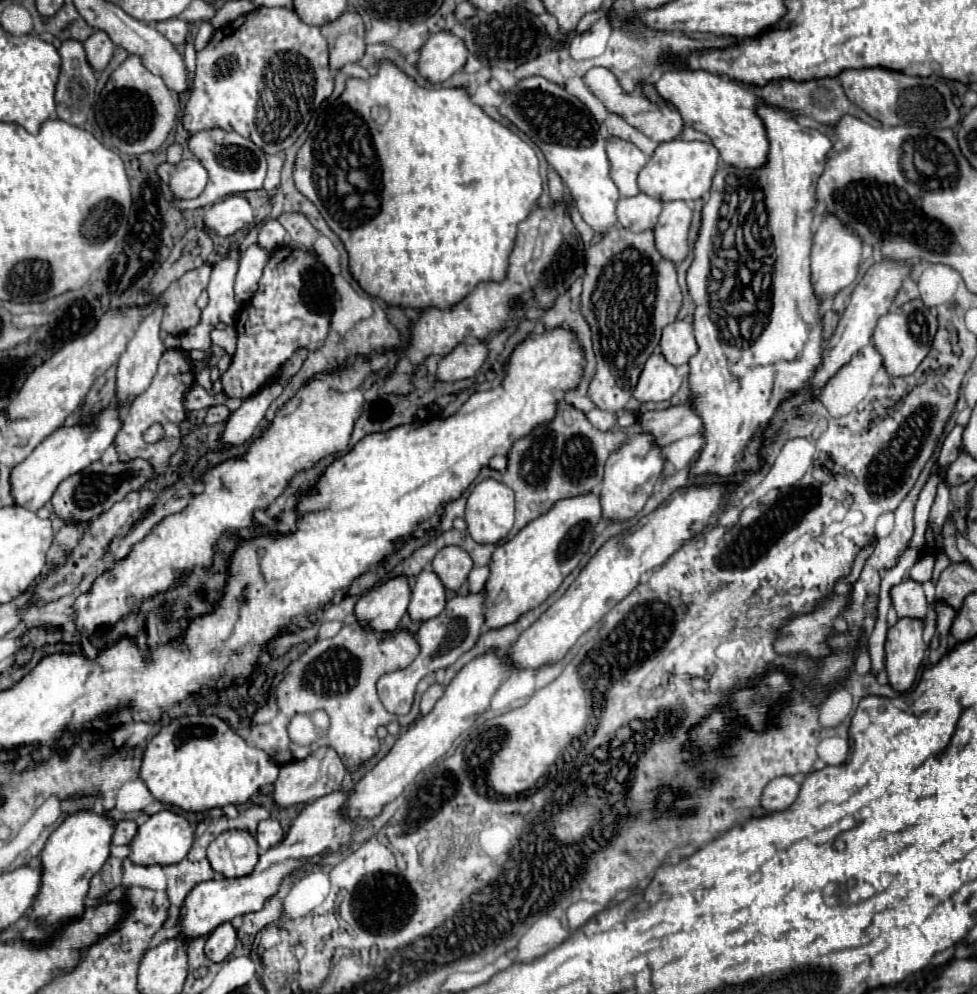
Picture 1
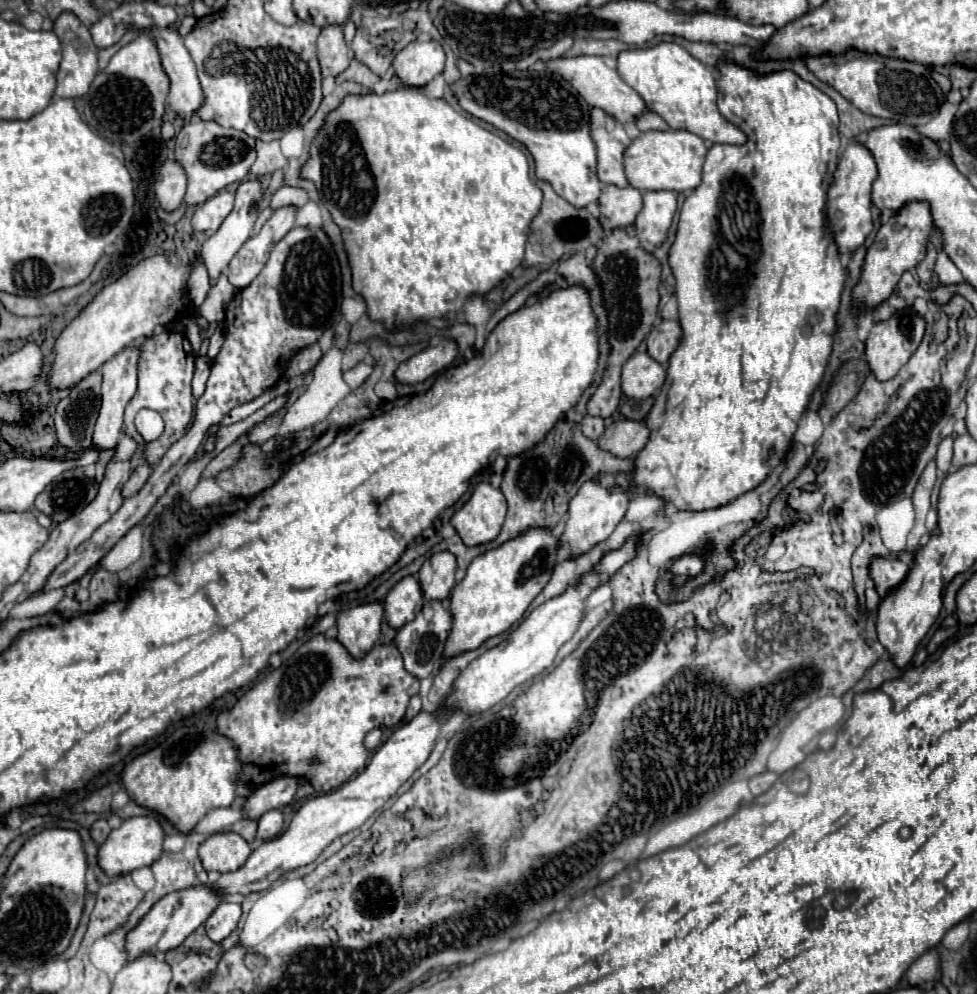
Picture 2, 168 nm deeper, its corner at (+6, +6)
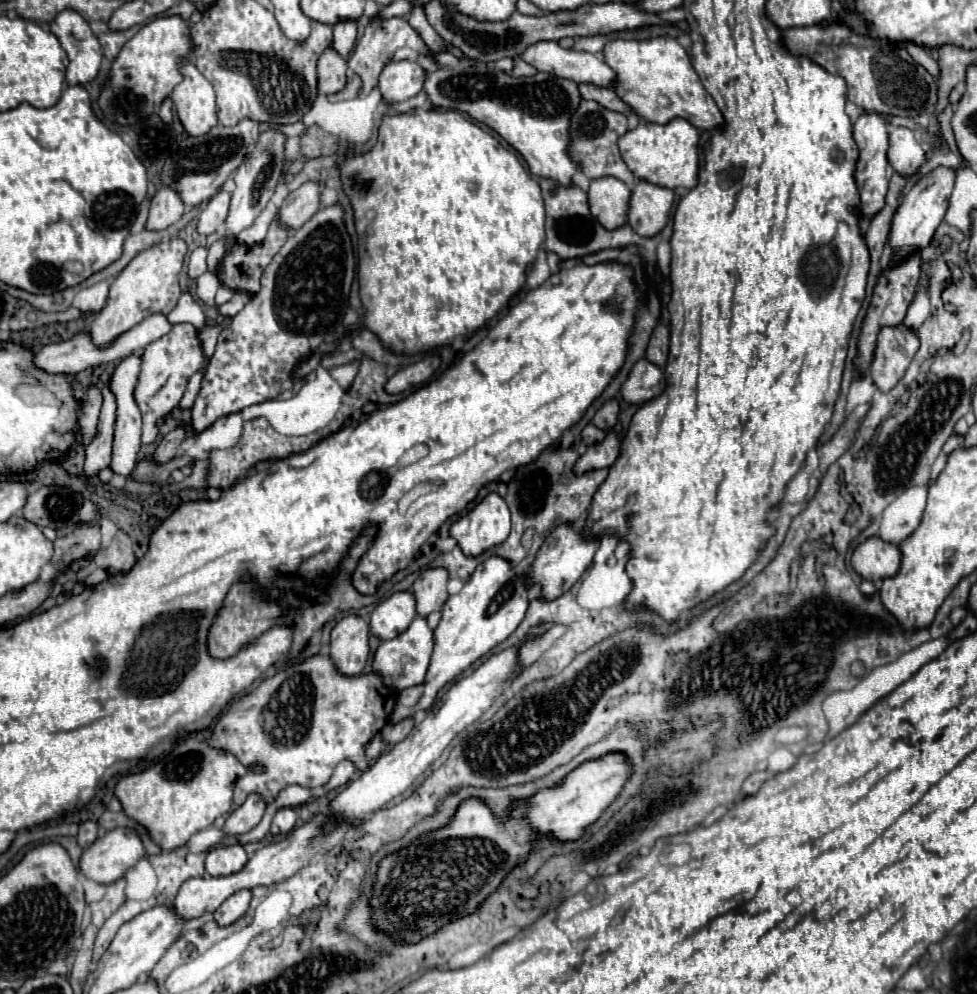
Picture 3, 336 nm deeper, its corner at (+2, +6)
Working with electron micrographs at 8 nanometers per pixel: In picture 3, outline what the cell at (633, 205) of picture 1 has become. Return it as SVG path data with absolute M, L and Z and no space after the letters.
M600 177L590 183L588 205L590 213L606 229L624 225L624 205L628 205L630 189L616 177Z

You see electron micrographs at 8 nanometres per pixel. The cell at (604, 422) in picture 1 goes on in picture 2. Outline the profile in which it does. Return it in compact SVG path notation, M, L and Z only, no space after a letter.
M584 415L582 419L582 433L588 439L600 439L604 433L604 419L602 417L592 417L592 415Z

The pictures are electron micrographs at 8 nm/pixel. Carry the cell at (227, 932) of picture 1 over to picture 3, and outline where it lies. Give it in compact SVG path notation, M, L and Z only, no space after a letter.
M240 889L236 891L232 897L228 897L216 911L214 911L214 919L218 921L218 925L226 927L232 925L234 921L238 921L250 907L252 901L252 893L248 889Z

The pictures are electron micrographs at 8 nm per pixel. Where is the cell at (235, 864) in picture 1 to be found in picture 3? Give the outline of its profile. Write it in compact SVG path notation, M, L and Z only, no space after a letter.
M230 845L230 847L218 847L206 855L206 871L212 877L226 877L236 871L240 871L248 861L248 855L244 847Z

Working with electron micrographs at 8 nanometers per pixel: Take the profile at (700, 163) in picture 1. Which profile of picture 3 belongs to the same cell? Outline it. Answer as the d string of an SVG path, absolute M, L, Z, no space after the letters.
M672 119L666 125L640 121L636 129L626 131L618 139L618 149L628 165L628 169L644 181L652 181L654 185L664 185L668 189L686 187L692 189L696 185L698 173L698 131L686 119Z

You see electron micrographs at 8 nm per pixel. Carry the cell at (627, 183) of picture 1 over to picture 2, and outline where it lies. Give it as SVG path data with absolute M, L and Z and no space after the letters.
M592 109L590 129L598 151L600 181L606 185L628 187L628 179L624 175L624 151L632 139L626 135L622 123L602 109Z

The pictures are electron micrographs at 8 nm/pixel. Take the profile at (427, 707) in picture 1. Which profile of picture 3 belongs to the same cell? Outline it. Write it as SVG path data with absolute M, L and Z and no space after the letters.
M404 719L400 721L398 725L386 725L380 735L382 735L382 741L388 743L388 745L396 745L400 743L402 739L406 739L406 735L412 731L414 727L414 719Z

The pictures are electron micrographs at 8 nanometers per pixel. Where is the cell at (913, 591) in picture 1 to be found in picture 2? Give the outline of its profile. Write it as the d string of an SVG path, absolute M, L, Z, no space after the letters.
M874 557L870 563L870 577L874 579L878 595L884 599L890 591L900 587L904 579L908 577L910 567L900 561L900 559L884 559L884 557Z

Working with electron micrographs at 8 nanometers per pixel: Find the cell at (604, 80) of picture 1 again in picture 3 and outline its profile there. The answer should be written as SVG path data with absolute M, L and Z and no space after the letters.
M538 41L536 45L530 45L522 53L522 59L534 65L538 71L572 79L574 83L594 83L610 89L614 87L616 73L598 55L564 49L556 41Z

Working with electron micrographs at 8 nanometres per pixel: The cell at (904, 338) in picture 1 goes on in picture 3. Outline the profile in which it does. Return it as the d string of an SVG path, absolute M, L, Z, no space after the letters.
M904 325L884 327L878 333L870 377L880 391L890 391L906 373L912 357L918 351L918 337Z

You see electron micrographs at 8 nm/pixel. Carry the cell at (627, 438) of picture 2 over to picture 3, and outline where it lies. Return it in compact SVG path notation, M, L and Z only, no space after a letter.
M608 433L602 443L588 447L586 453L580 455L572 471L574 475L582 475L586 471L610 467L618 455L620 455L620 439L616 437L616 433Z

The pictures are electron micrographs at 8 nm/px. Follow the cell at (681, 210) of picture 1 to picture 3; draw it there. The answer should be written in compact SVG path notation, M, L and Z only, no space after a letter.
M638 181L632 189L628 203L628 225L642 237L652 237L668 221L668 213L674 203L672 189Z

